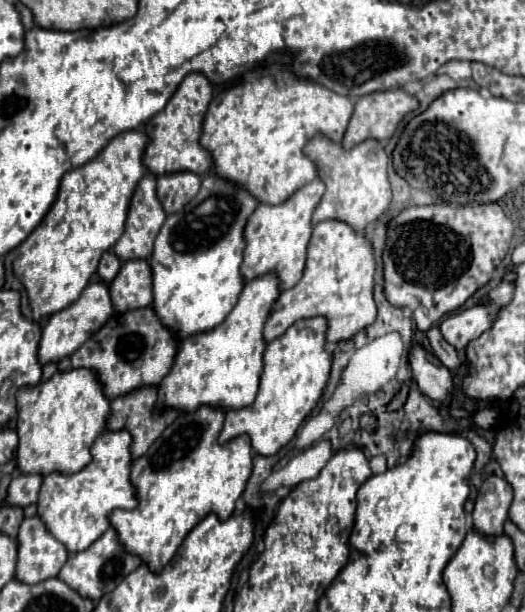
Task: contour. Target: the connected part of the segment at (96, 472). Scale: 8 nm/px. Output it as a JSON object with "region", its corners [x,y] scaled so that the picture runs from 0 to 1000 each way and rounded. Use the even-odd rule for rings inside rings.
{"region":[[[242,701],[200,704],[177,724],[173,757],[147,773],[93,773],[82,783],[74,806],[74,832],[82,855],[105,881],[112,881],[131,904],[150,904],[185,884],[208,861],[208,842],[219,832],[257,832],[265,825],[261,799],[250,789],[250,724]]]}

